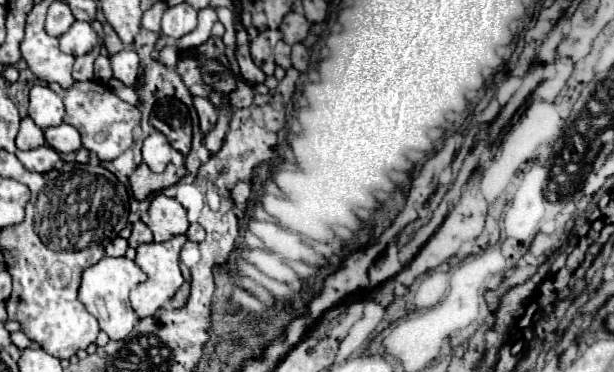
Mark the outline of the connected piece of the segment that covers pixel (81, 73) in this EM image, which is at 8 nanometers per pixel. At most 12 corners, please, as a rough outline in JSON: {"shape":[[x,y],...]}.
{"shape":[[98,50],[78,56],[74,62],[76,80],[90,80]]}

